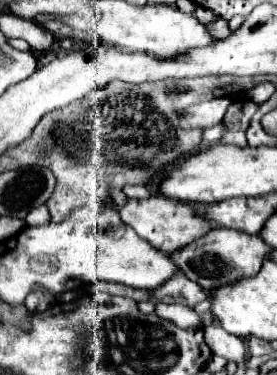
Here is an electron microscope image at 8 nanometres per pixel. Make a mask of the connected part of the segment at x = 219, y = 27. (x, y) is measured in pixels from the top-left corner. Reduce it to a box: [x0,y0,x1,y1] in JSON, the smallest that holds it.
[206,17,230,37]

